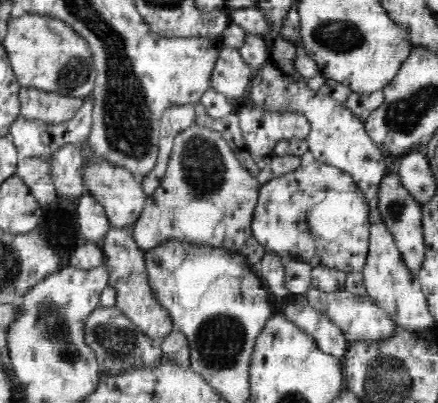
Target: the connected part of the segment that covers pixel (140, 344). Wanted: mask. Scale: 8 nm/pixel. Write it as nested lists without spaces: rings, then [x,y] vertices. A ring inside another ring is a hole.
[[[99,305],[94,309],[86,319],[85,330],[86,344],[94,350],[102,375],[123,374],[135,368],[147,368],[160,364],[165,359],[159,343],[150,339],[115,306]]]

